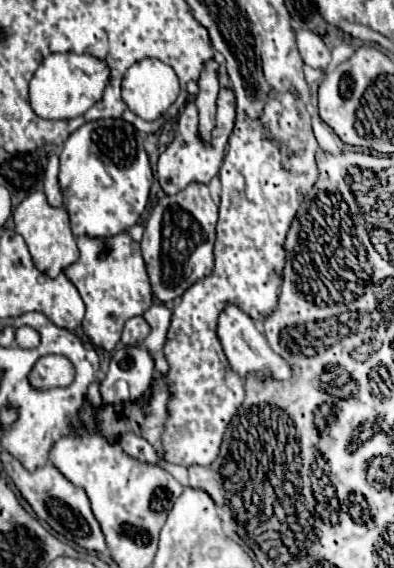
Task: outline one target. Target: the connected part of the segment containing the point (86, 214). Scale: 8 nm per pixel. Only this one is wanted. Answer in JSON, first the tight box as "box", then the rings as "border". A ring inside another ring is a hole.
{"box":[59,119,153,237],"border":[[[121,119],[85,123],[67,137],[59,159],[59,185],[71,217],[73,235],[111,237],[139,221],[149,199],[153,173],[143,149],[143,137],[131,123]]]}

